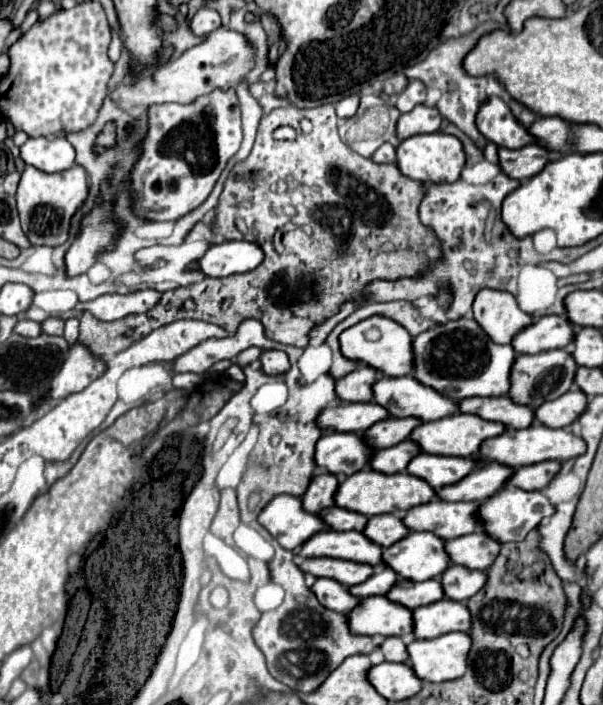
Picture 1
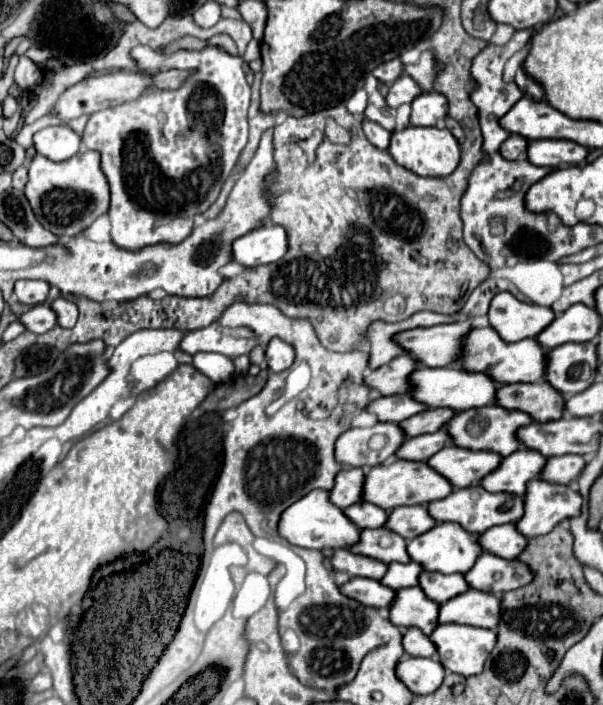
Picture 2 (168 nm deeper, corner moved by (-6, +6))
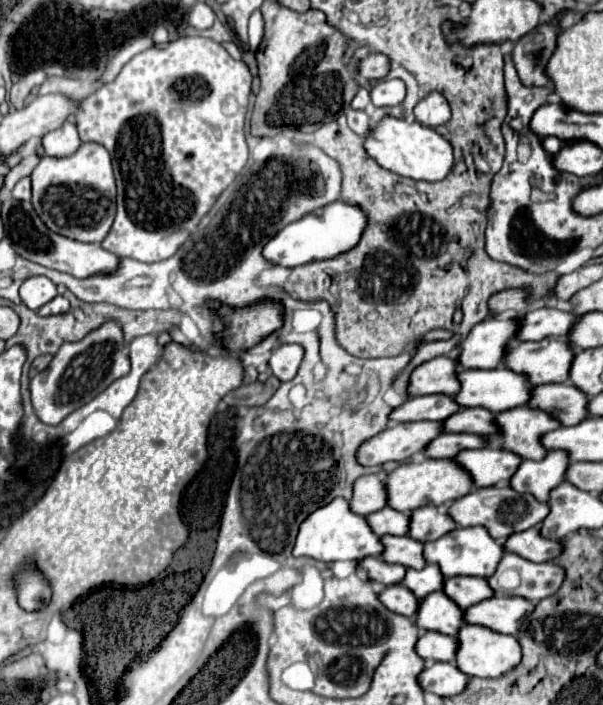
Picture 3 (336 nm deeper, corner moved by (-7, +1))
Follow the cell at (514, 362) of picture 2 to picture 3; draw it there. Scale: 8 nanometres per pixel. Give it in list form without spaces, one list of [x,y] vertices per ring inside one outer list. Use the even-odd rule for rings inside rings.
[[[546,337],[542,341],[514,343],[506,353],[506,367],[526,373],[532,385],[566,383],[576,353],[566,339]]]

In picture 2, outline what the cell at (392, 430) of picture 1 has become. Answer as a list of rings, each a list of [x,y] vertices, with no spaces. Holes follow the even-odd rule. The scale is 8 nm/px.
[[[427,408],[403,422],[399,422],[399,428],[403,428],[403,434],[407,438],[413,438],[413,436],[419,436],[419,434],[427,434],[427,432],[437,432],[441,430],[449,418],[453,416],[455,412],[451,408]]]

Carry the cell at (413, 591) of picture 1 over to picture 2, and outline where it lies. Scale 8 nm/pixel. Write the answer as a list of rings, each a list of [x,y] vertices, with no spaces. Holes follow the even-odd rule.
[[[421,572],[419,586],[423,588],[425,596],[435,600],[437,604],[443,604],[449,598],[469,590],[463,574],[441,574],[441,572]]]

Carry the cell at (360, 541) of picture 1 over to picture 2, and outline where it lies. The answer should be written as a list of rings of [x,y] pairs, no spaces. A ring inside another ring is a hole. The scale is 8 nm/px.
[[[387,528],[361,530],[359,544],[353,544],[349,550],[355,554],[363,554],[363,556],[381,560],[385,564],[409,562],[409,556],[405,550],[405,540]]]

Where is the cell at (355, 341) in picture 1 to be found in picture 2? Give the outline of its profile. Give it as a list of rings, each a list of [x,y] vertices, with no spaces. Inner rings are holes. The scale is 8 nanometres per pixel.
[[[453,322],[453,324],[443,324],[443,326],[431,326],[431,328],[413,328],[413,330],[405,330],[393,336],[393,342],[397,342],[397,346],[401,346],[409,356],[415,356],[415,360],[419,360],[419,364],[423,366],[449,366],[451,362],[459,360],[461,356],[461,340],[463,336],[471,330],[469,322]]]

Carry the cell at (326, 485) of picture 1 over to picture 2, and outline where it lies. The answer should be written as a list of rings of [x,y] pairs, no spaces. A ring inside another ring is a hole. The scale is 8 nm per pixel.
[[[343,468],[335,476],[335,484],[329,492],[331,504],[339,508],[347,508],[351,504],[361,502],[361,490],[363,490],[363,470],[361,468]]]

